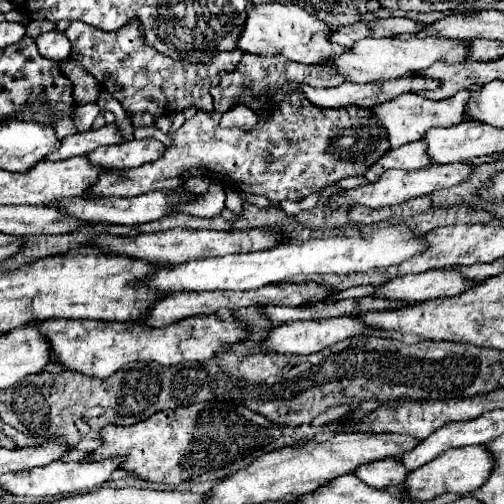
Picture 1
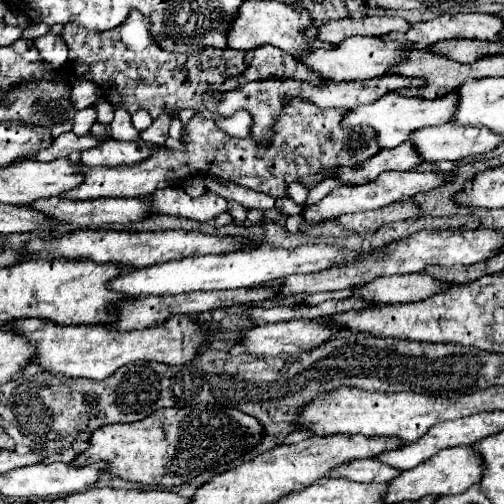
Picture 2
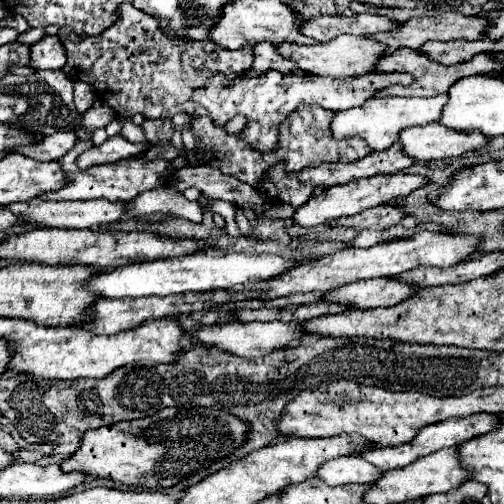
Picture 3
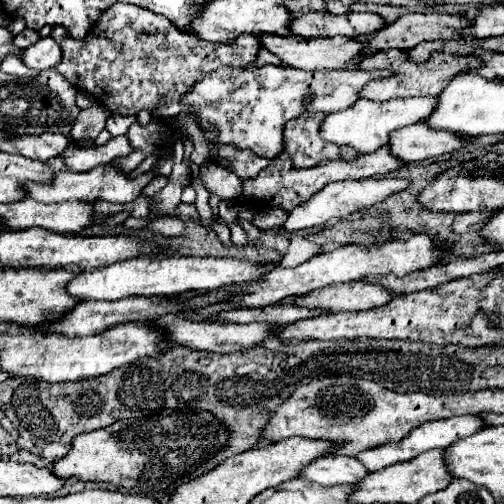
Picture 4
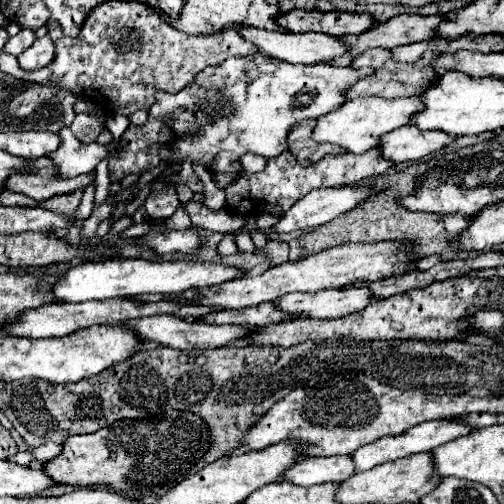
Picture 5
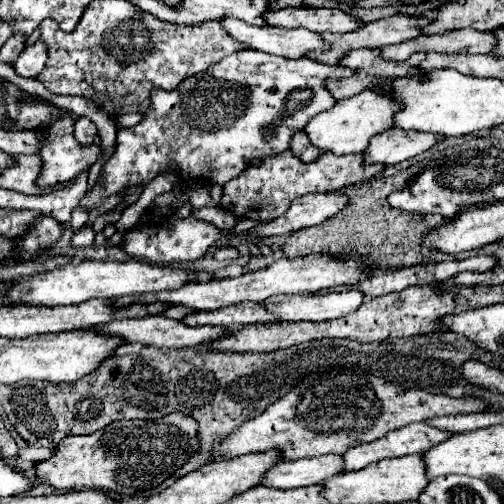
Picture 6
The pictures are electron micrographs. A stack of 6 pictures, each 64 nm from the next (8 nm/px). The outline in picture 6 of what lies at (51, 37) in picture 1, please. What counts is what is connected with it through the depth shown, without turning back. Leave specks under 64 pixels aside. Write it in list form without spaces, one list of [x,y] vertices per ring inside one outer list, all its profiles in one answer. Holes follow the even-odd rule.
[[[38,40],[38,42],[30,44],[28,48],[24,48],[24,52],[18,56],[18,60],[14,64],[14,70],[20,76],[34,78],[34,76],[40,74],[46,60],[48,60],[48,48],[42,40]]]

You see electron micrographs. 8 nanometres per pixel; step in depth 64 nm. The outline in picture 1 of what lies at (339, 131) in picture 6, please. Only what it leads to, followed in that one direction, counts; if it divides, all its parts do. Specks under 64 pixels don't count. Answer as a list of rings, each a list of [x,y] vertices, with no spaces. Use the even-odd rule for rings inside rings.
[[[462,90],[452,98],[436,102],[436,100],[428,100],[428,98],[420,96],[420,94],[404,94],[404,96],[398,96],[396,100],[390,100],[390,102],[374,106],[372,114],[386,128],[390,146],[400,148],[404,144],[422,140],[424,132],[428,128],[436,128],[436,126],[448,128],[448,126],[456,126],[456,124],[464,122],[464,108],[468,108],[468,96],[470,96],[470,90]]]

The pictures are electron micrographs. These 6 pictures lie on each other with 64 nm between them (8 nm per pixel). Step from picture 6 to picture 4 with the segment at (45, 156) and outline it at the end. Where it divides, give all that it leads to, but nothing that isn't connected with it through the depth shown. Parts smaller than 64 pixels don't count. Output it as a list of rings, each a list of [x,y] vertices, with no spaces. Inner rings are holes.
[[[126,136],[112,138],[112,144],[90,146],[90,148],[76,148],[74,144],[62,154],[68,168],[74,172],[88,172],[94,166],[108,164],[120,156],[128,156],[132,152],[132,146]]]

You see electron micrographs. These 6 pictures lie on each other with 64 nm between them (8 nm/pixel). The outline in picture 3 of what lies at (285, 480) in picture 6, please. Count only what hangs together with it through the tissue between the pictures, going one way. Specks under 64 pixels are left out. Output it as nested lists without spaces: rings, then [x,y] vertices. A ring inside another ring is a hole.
[[[360,456],[336,458],[336,460],[326,462],[318,470],[318,478],[322,478],[326,484],[332,484],[332,486],[350,484],[350,482],[370,484],[370,482],[376,482],[380,474],[384,474],[384,472],[380,468],[376,468],[374,464],[368,464]]]

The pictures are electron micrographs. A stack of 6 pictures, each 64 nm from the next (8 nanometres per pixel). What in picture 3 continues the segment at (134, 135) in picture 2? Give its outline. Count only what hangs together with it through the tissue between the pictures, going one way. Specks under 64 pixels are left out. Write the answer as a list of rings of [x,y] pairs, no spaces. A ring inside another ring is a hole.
[[[126,118],[122,122],[124,124],[122,124],[122,130],[120,130],[120,136],[124,136],[130,142],[144,142],[146,140],[142,126],[136,126],[136,124],[132,124],[132,120],[126,120]]]

